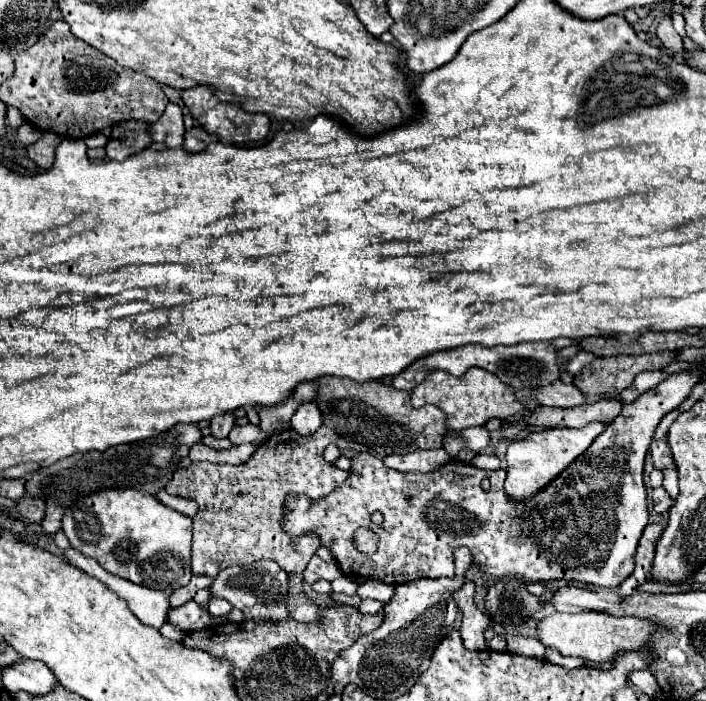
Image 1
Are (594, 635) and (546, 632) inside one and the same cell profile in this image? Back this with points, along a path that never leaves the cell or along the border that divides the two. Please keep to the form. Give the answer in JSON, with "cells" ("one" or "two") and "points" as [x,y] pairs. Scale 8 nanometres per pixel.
{"cells":"one","points":[[580,638]]}

